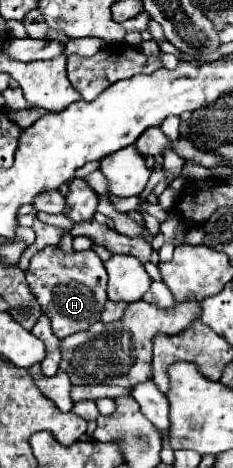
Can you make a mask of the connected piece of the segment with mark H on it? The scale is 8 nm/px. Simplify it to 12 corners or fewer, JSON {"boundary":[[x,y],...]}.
{"boundary":[[49,245],[25,277],[59,339],[99,321],[95,251]]}

